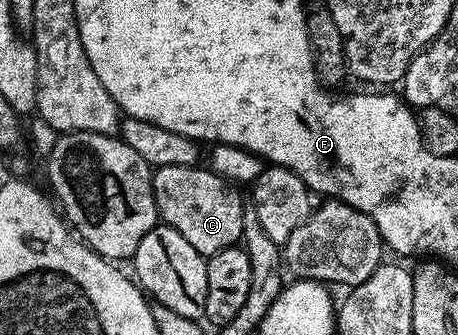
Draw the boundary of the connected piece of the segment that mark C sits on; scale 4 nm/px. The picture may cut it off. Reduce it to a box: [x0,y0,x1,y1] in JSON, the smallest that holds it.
[151,166,244,256]

